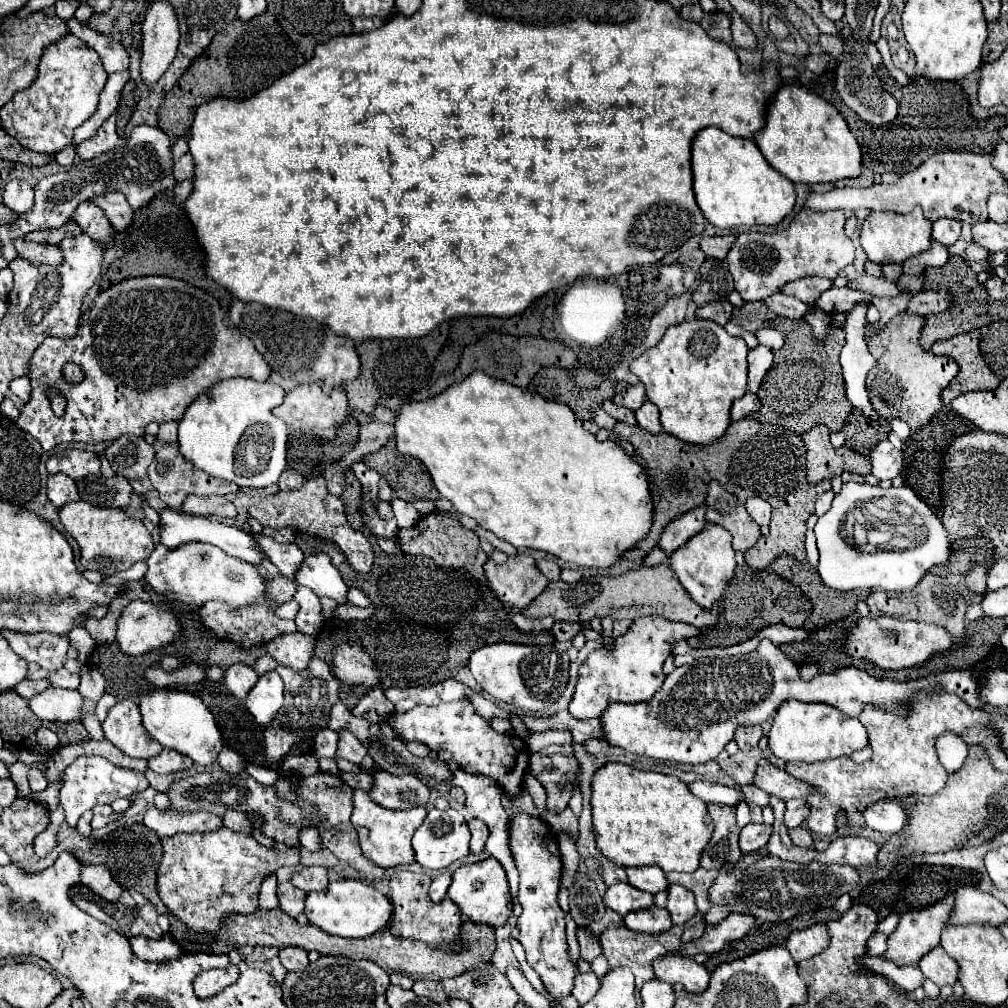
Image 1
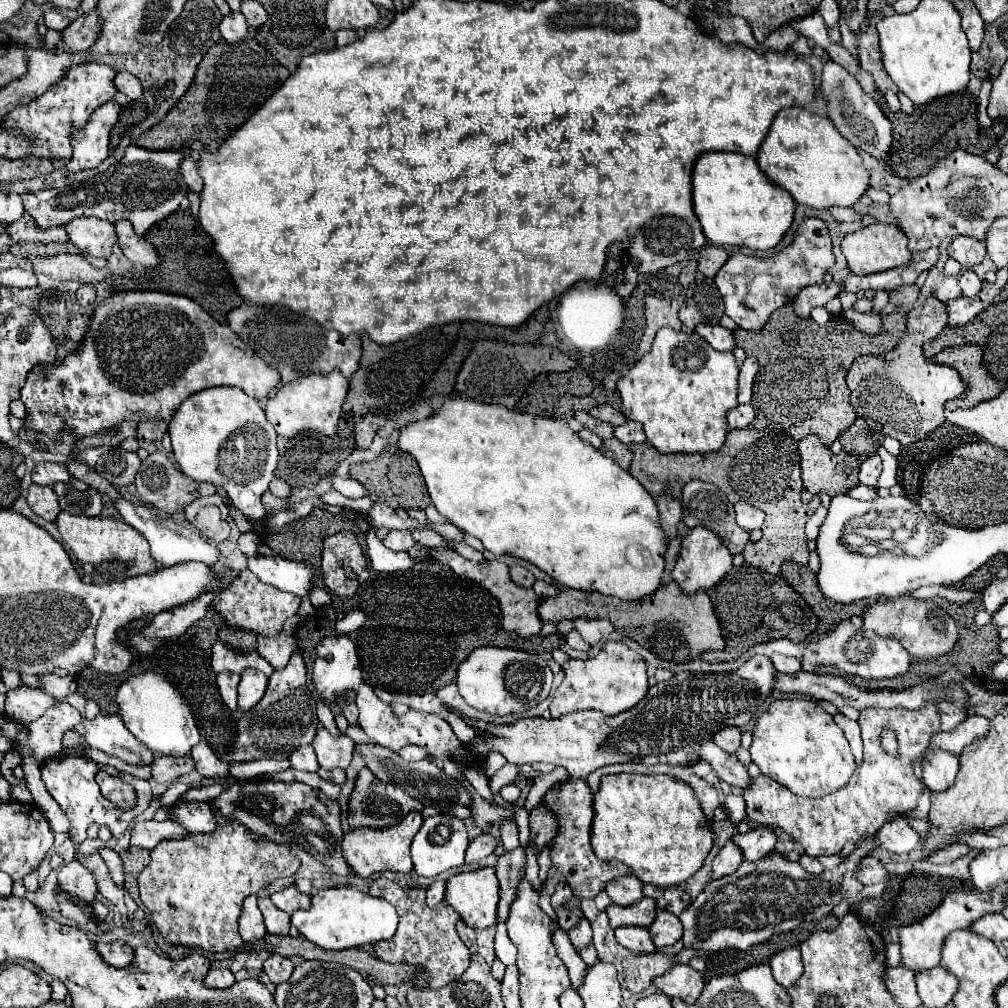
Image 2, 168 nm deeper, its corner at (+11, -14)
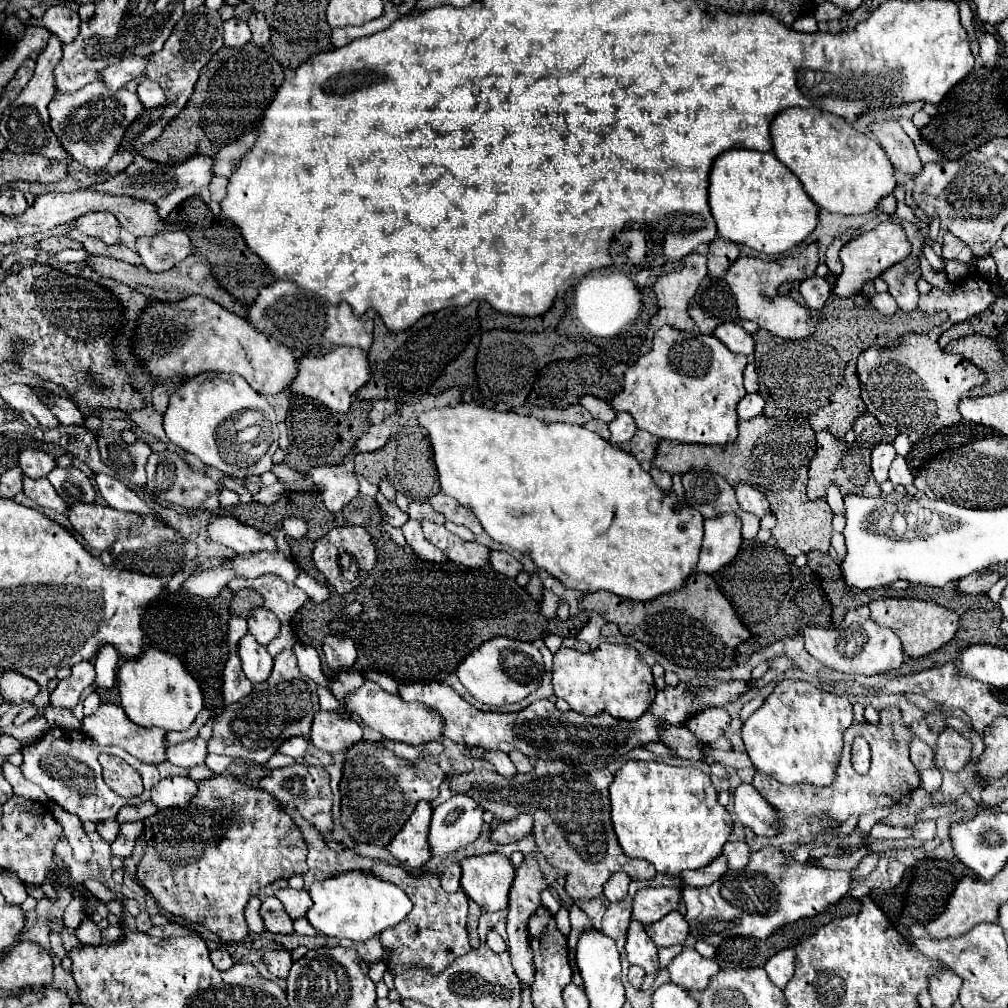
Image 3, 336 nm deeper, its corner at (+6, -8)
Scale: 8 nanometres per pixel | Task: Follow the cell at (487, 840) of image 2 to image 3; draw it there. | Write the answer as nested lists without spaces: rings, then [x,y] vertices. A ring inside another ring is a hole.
[[[515,816],[513,820],[499,822],[499,826],[491,832],[491,840],[499,844],[511,844],[523,840],[527,834],[531,834],[533,822],[531,816]]]

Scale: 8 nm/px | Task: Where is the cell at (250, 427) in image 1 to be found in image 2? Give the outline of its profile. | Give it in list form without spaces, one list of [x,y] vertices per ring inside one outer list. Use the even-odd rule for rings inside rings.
[[[206,388],[180,404],[170,420],[168,434],[172,438],[174,458],[188,478],[224,488],[232,504],[250,520],[260,520],[264,516],[262,494],[274,480],[278,450],[276,432],[266,420],[258,400],[250,398],[240,388]],[[226,442],[228,454],[222,452]]]

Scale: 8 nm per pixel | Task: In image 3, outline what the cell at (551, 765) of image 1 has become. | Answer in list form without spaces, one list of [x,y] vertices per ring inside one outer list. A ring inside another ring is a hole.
[[[525,856],[525,862],[521,864],[521,868],[517,868],[517,876],[515,882],[511,886],[509,892],[509,914],[507,914],[507,936],[509,936],[509,950],[511,950],[511,960],[515,966],[515,974],[519,974],[521,982],[533,982],[535,976],[535,966],[533,966],[533,950],[529,944],[529,936],[527,936],[527,924],[531,914],[541,906],[541,892],[547,888],[547,882],[543,880],[541,870],[537,868],[537,862],[533,856]]]

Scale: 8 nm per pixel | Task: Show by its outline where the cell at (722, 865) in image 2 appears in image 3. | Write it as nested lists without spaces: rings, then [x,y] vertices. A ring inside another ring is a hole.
[[[719,856],[705,868],[683,872],[681,882],[687,886],[709,886],[715,880],[719,880],[725,874],[725,870],[727,870],[727,862],[723,862],[723,856]]]

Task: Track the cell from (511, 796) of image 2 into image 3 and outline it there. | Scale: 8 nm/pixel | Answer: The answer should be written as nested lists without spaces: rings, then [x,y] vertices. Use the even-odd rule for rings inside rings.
[[[469,748],[467,754],[473,756],[473,758],[477,758],[477,760],[491,762],[493,768],[495,768],[495,772],[501,774],[501,776],[505,776],[505,778],[511,778],[511,776],[517,774],[513,762],[509,760],[509,756],[505,752],[493,752],[493,750],[483,750],[483,748]]]

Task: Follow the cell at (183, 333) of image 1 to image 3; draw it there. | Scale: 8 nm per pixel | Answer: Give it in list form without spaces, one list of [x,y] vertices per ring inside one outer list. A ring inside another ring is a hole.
[[[203,296],[171,304],[153,302],[141,314],[141,324],[135,332],[135,356],[155,376],[155,382],[167,382],[171,376],[189,378],[201,372],[235,372],[263,396],[285,390],[297,376],[299,366],[299,360],[285,344],[267,338],[249,320]]]

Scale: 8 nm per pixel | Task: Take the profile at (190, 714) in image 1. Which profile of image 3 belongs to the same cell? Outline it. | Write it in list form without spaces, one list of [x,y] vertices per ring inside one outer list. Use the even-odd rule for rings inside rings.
[[[147,648],[135,660],[125,660],[117,674],[117,686],[125,714],[143,728],[157,726],[167,732],[187,730],[195,716],[203,710],[203,692],[199,682],[187,672],[177,656],[157,648]]]

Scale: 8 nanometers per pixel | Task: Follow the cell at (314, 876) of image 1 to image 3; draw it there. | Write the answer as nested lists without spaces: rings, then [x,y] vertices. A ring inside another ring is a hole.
[[[283,888],[277,890],[275,896],[281,900],[287,916],[291,920],[305,916],[305,912],[311,908],[311,896],[307,894],[307,890],[293,890],[293,888]]]

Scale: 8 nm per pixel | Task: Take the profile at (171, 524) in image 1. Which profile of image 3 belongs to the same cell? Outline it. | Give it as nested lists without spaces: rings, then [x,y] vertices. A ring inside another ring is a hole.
[[[107,474],[95,476],[95,486],[101,498],[115,510],[123,512],[135,512],[135,514],[155,514],[135,492],[131,492],[125,484],[117,482],[115,478]]]

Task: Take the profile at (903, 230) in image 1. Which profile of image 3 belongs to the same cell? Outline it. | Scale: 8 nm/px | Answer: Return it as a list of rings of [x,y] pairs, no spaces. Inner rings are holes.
[[[883,222],[879,226],[875,226],[873,230],[853,238],[849,244],[845,244],[845,248],[841,250],[841,264],[843,264],[843,272],[837,278],[837,288],[835,292],[839,296],[851,296],[857,294],[869,280],[875,280],[881,276],[883,270],[899,264],[901,260],[905,260],[911,254],[911,244],[905,236],[905,230],[895,224],[895,222]]]

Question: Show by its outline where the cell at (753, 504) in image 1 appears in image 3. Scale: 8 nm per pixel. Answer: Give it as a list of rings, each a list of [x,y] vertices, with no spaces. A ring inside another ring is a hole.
[[[739,484],[737,488],[737,500],[745,512],[769,512],[769,502],[763,492],[759,492],[753,486]]]

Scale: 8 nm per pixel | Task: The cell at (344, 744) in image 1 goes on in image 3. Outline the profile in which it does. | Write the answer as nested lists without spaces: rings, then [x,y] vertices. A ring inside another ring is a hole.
[[[323,710],[315,712],[311,726],[311,742],[319,750],[337,754],[359,740],[361,740],[361,726],[351,716]]]

